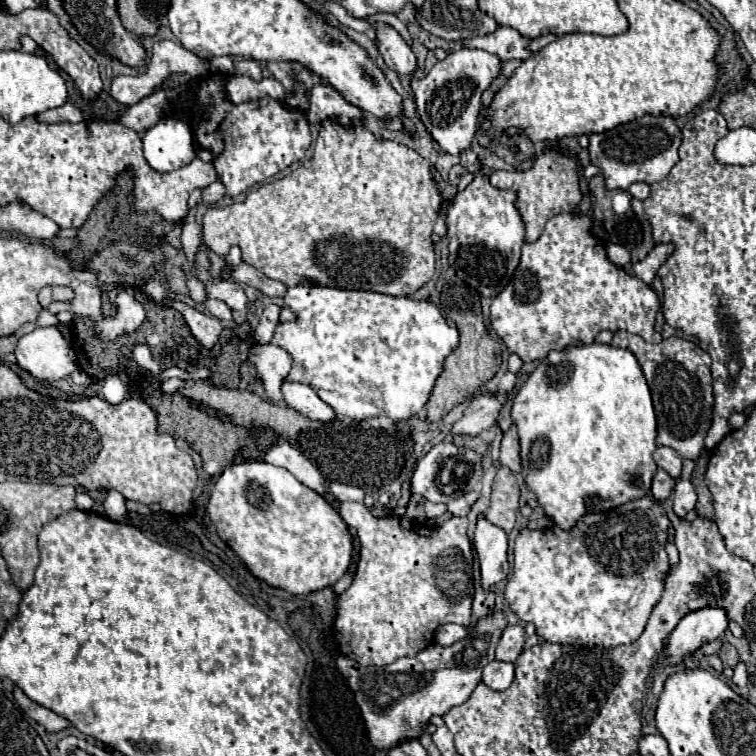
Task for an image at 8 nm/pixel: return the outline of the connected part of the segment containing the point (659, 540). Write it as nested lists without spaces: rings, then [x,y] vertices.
[[[646,495],[614,511],[584,515],[572,531],[562,531],[560,527],[548,531],[522,529],[514,543],[514,569],[506,583],[504,599],[524,623],[534,623],[536,635],[548,643],[606,649],[630,645],[642,635],[650,611],[664,591],[664,577],[670,569],[664,551],[668,527],[664,507]]]

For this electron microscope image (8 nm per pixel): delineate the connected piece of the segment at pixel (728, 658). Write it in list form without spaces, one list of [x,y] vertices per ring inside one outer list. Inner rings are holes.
[[[724,643],[724,645],[722,645],[722,649],[720,649],[718,657],[722,659],[724,667],[732,667],[732,669],[734,669],[734,667],[740,663],[740,657],[738,657],[736,649],[734,649],[732,645],[728,645],[728,643]]]

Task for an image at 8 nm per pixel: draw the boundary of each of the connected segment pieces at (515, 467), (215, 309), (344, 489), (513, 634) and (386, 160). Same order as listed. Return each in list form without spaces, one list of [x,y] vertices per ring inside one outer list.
[[[512,425],[500,443],[500,463],[504,467],[508,467],[510,471],[520,471],[520,445],[518,445],[518,435],[516,435],[516,427]]]
[[[206,299],[206,309],[208,309],[210,315],[214,315],[216,319],[224,319],[224,321],[230,321],[230,319],[232,319],[232,311],[230,311],[230,307],[228,307],[224,301]]]
[[[330,483],[328,491],[338,501],[364,501],[365,498],[365,491],[362,491],[360,487],[352,487],[344,483]]]
[[[522,625],[506,627],[496,647],[496,659],[514,663],[522,653],[522,645],[524,645],[524,627]]]
[[[324,121],[320,127],[320,137],[314,147],[314,155],[304,161],[298,169],[292,173],[284,175],[282,179],[274,179],[270,183],[260,185],[256,191],[248,193],[242,203],[232,203],[228,207],[220,209],[208,209],[204,219],[202,219],[202,233],[204,241],[212,247],[214,253],[226,255],[232,245],[250,245],[250,265],[260,269],[266,277],[282,281],[286,287],[296,287],[300,283],[304,285],[326,285],[326,287],[338,287],[338,289],[358,289],[358,291],[376,291],[376,293],[386,293],[386,295],[412,295],[416,289],[420,289],[424,283],[428,283],[434,275],[434,249],[432,249],[432,229],[434,221],[440,211],[440,191],[430,175],[430,161],[420,157],[414,149],[396,143],[396,141],[378,141],[374,135],[364,127],[342,127],[336,121]]]

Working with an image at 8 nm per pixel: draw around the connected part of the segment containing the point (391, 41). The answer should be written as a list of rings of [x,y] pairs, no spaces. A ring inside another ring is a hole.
[[[376,23],[376,41],[386,65],[400,77],[412,77],[418,71],[416,55],[394,27],[388,27],[386,23]]]

